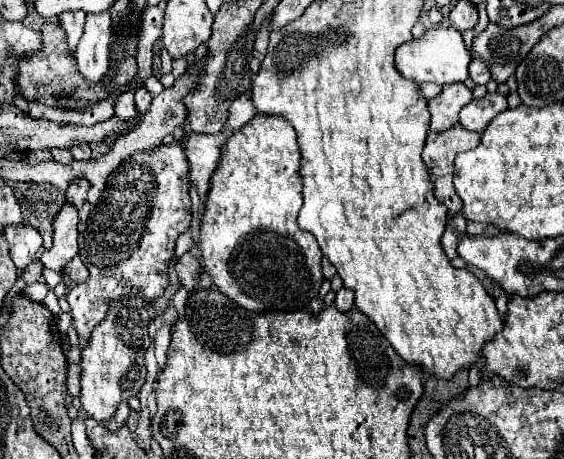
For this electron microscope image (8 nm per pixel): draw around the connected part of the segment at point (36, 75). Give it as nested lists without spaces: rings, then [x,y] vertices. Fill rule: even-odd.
[[[45,22],[45,30],[41,30],[41,36],[43,36],[43,48],[39,52],[35,52],[35,56],[31,56],[31,60],[23,60],[23,64],[19,64],[21,78],[23,78],[21,94],[27,100],[37,100],[37,102],[43,102],[53,108],[69,108],[69,110],[85,108],[93,102],[107,98],[115,88],[123,88],[137,72],[135,58],[125,58],[125,60],[121,60],[117,78],[109,88],[103,88],[101,82],[87,84],[77,70],[75,58],[71,58],[71,52],[67,50],[67,40],[65,40],[63,28],[59,24]]]

